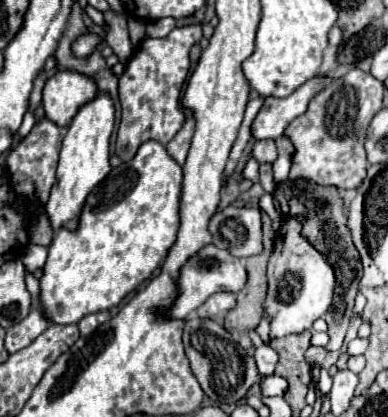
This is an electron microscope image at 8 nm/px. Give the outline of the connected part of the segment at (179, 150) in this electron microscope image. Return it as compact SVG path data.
M192 117L190 121L186 119L186 123L184 123L184 127L178 131L178 135L166 145L168 155L170 155L178 165L184 165L184 161L186 161L186 155L188 155L188 149L190 149L190 141L192 141L192 135L194 135L194 125L196 125L194 117Z

